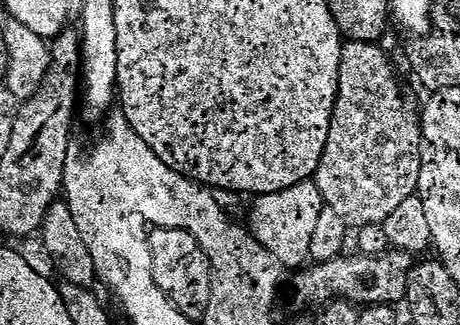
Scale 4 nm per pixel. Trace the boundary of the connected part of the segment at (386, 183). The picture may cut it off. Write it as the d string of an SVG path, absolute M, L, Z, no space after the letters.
M346 42L341 49L341 64L339 65L339 93L335 101L335 109L331 117L331 129L327 133L327 145L323 149L323 157L319 161L319 169L315 176L315 182L319 193L323 197L325 206L335 209L349 229L358 229L365 225L375 225L384 223L387 217L391 216L396 208L407 198L417 195L419 185L419 173L421 172L421 116L419 107L416 107L411 100L405 99L401 92L401 83L397 80L397 75L393 72L393 67L389 64L387 56L381 52L382 48L375 43L350 43Z

